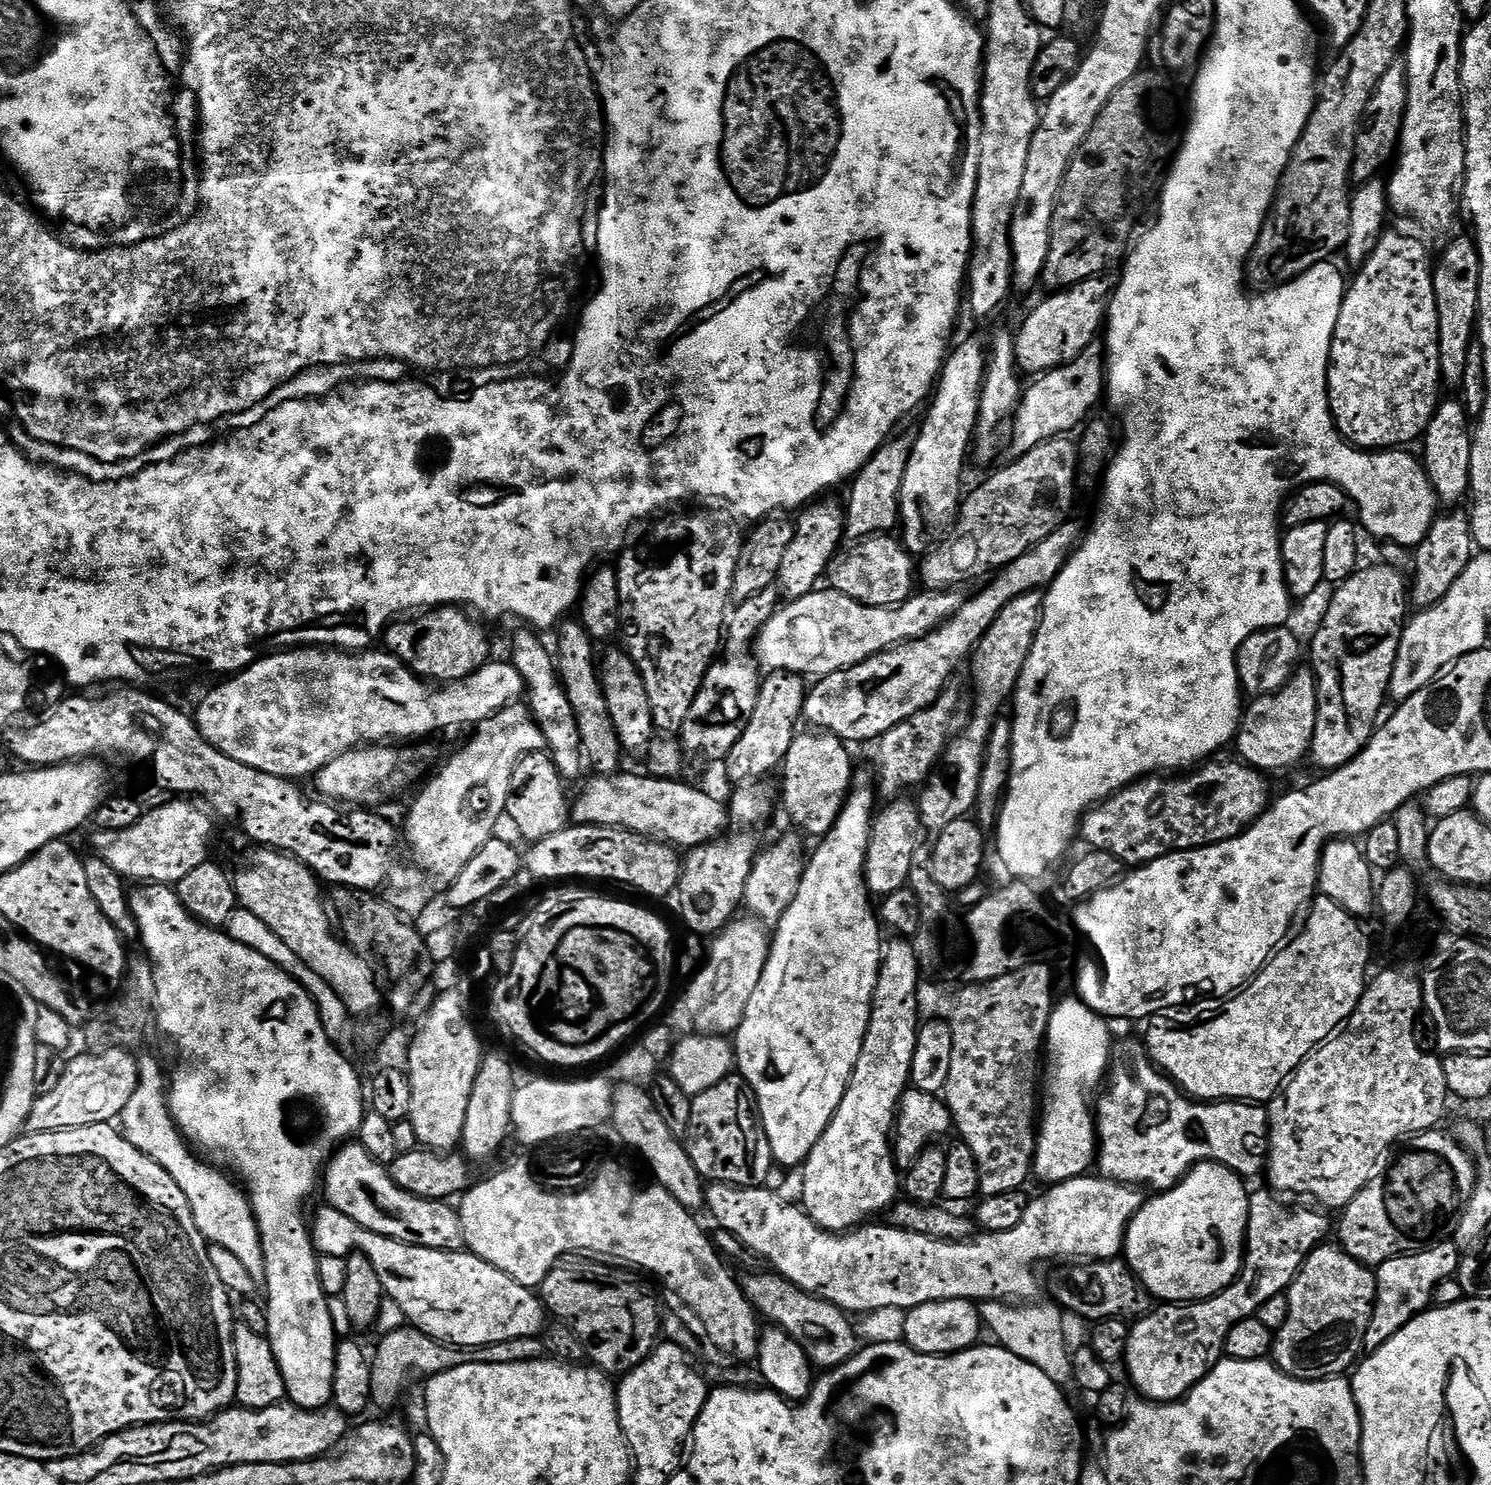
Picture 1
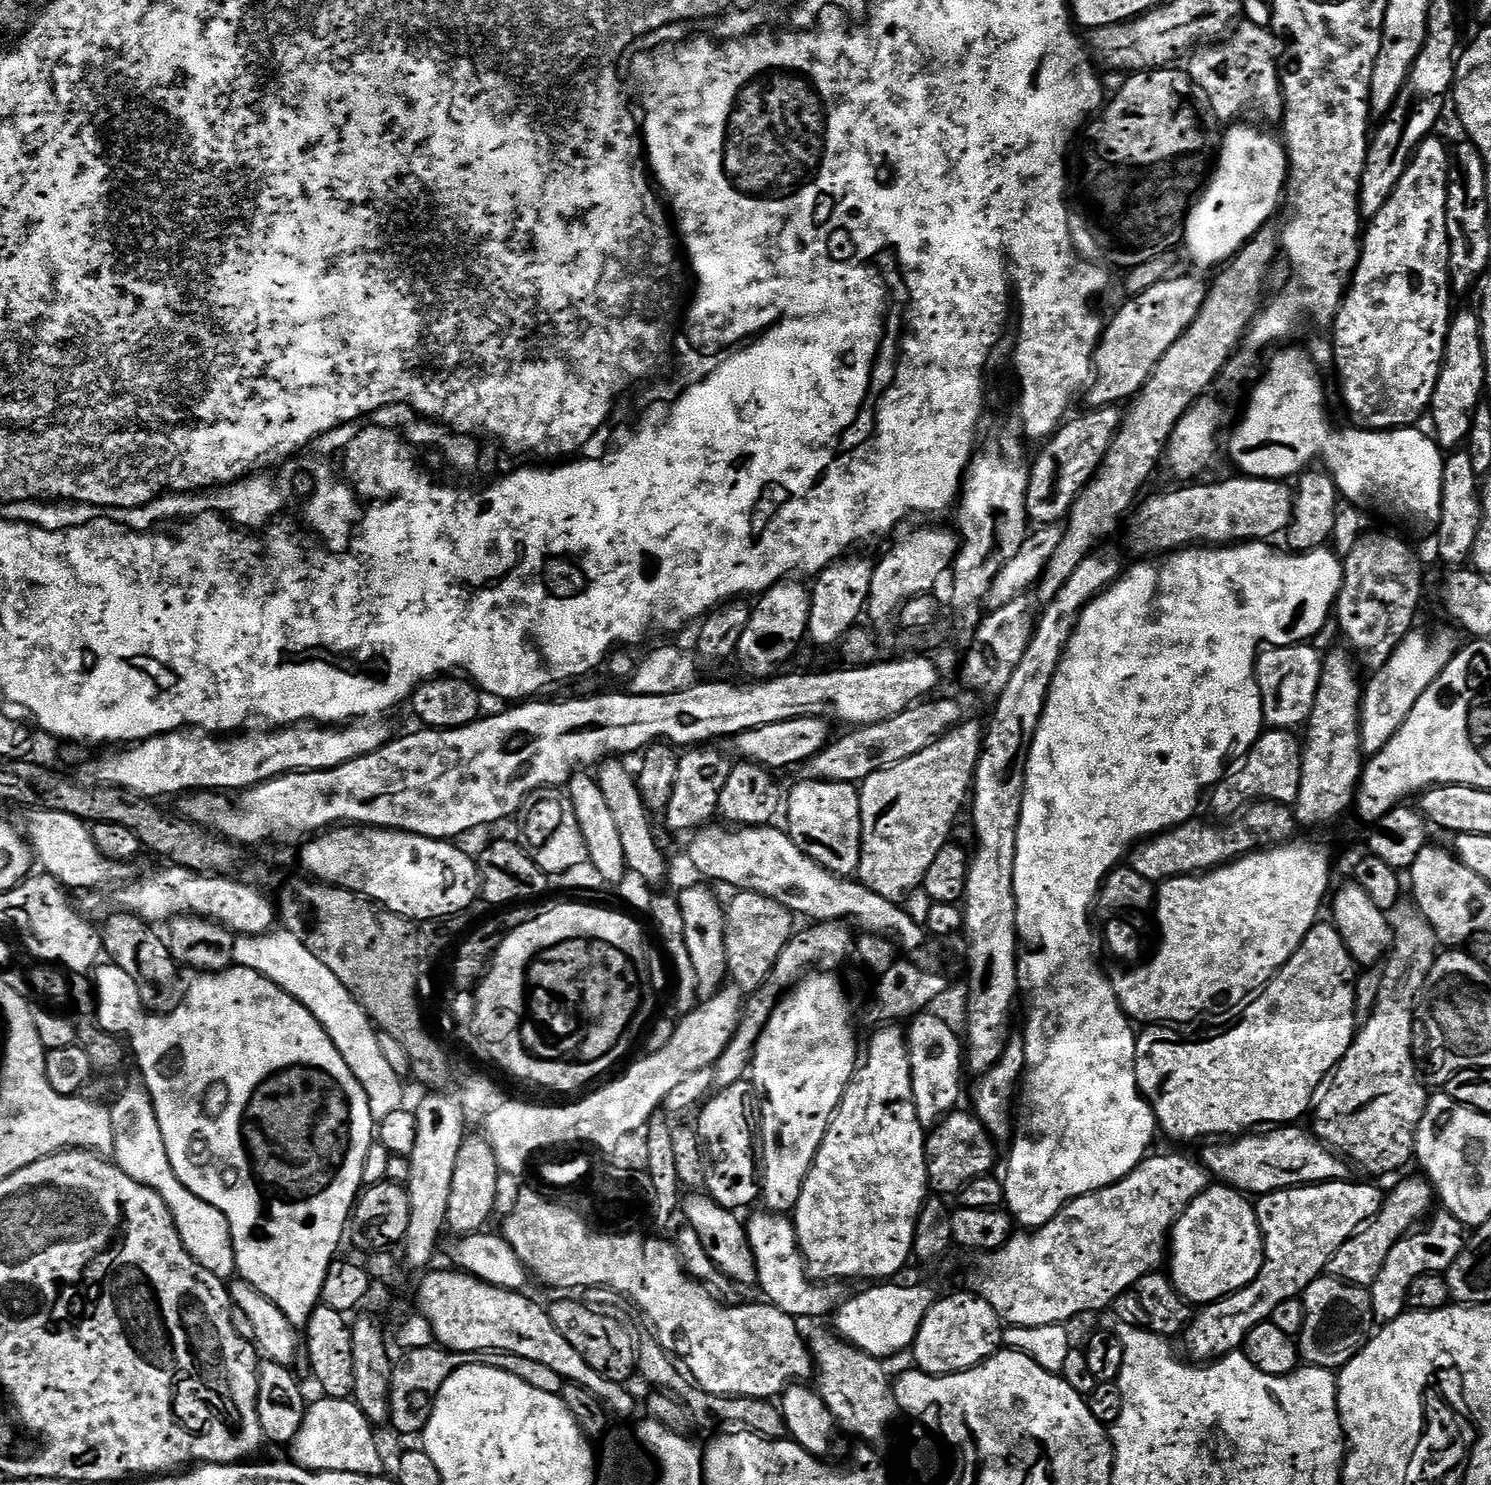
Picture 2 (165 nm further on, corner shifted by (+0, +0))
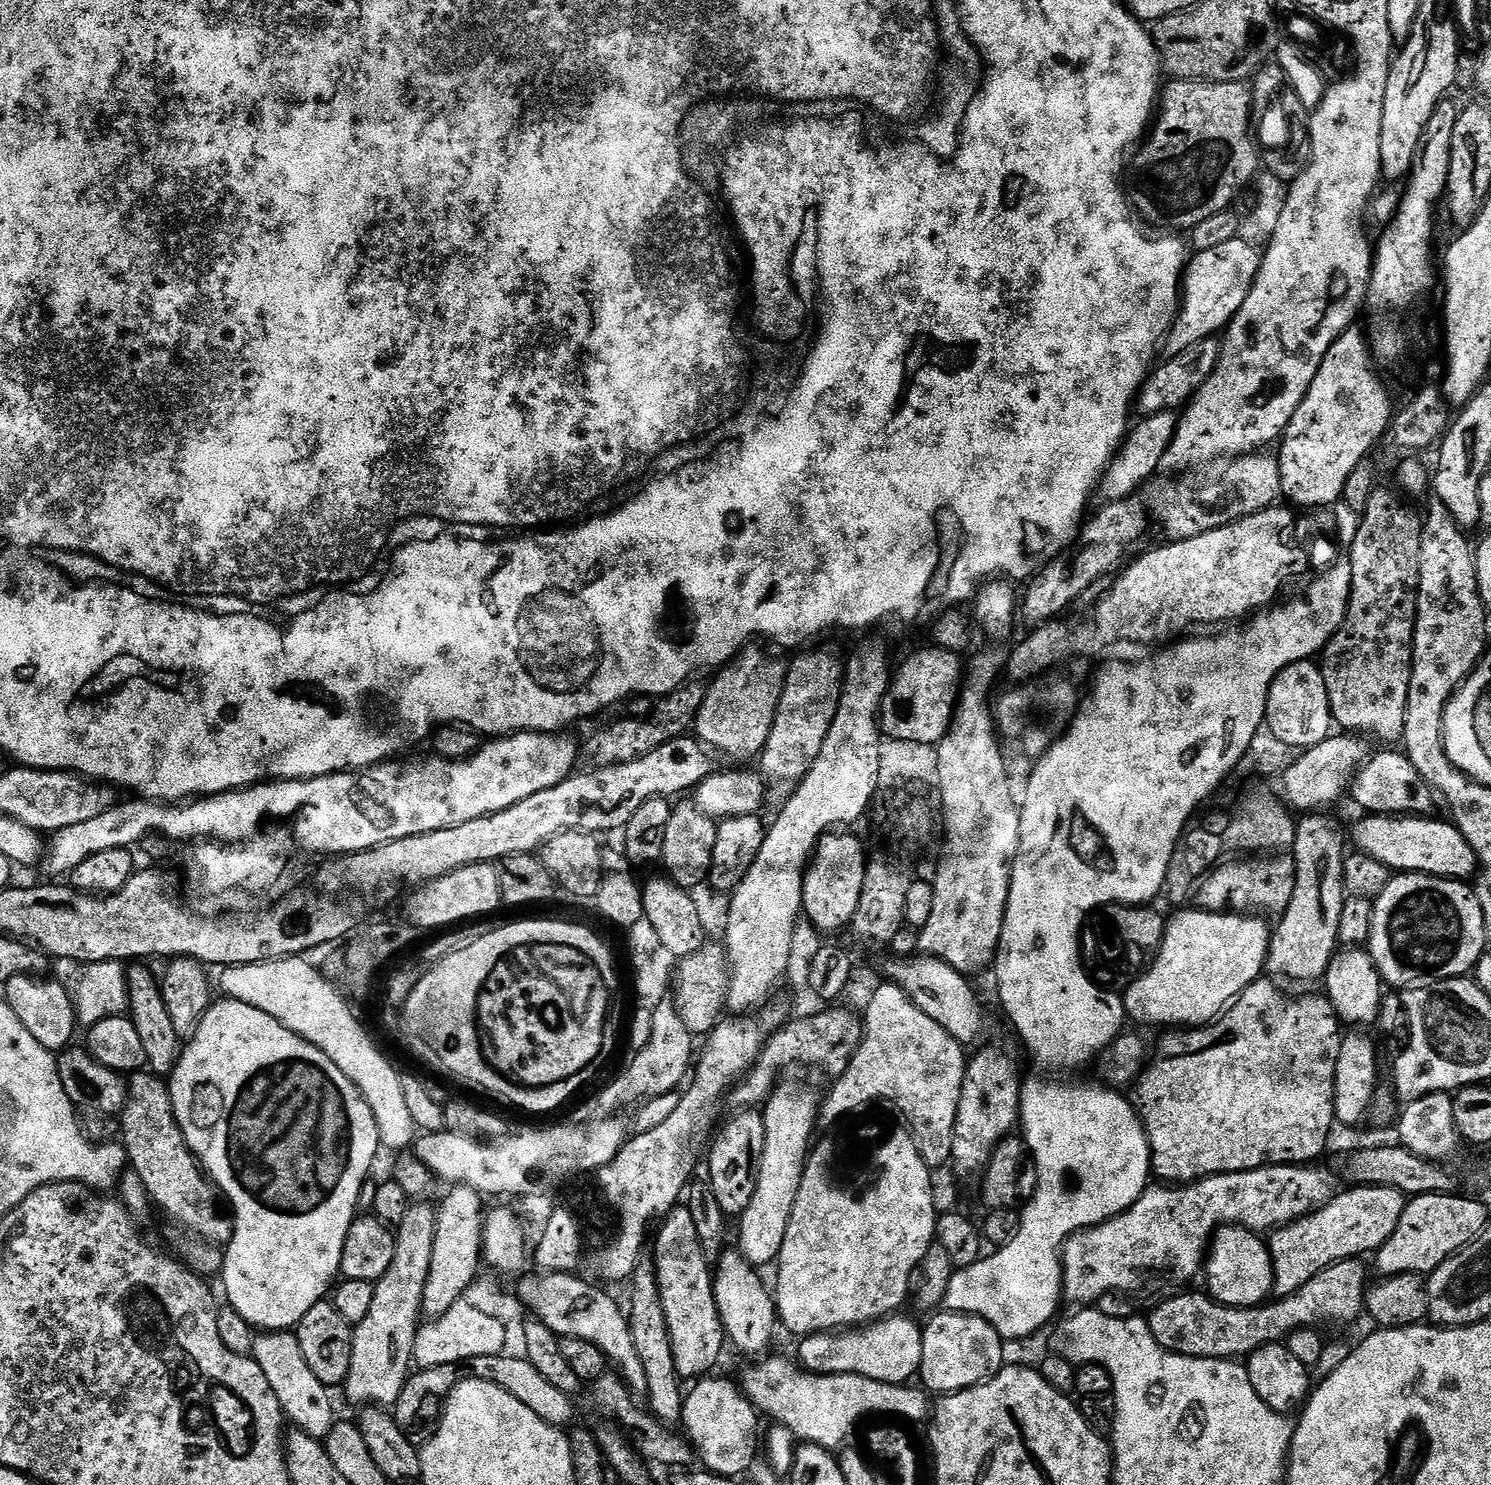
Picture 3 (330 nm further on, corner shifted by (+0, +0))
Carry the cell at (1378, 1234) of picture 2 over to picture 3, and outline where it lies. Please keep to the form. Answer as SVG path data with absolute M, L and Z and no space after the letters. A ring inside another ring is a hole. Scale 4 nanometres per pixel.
M1359 1259L1355 1260L1343 1260L1337 1264L1331 1264L1326 1270L1322 1270L1318 1274L1314 1274L1314 1278L1310 1278L1310 1282L1306 1282L1306 1286L1302 1286L1298 1290L1294 1290L1294 1294L1289 1296L1279 1297L1275 1302L1277 1304L1272 1304L1273 1302L1265 1303L1263 1306L1257 1306L1254 1308L1227 1308L1225 1304L1219 1304L1217 1300L1213 1300L1211 1296L1205 1294L1203 1291L1192 1292L1196 1290L1188 1290L1185 1296L1172 1296L1169 1300L1164 1300L1152 1313L1146 1316L1148 1322L1148 1329L1150 1334L1158 1342L1158 1346L1162 1346L1165 1352L1177 1352L1183 1356L1193 1356L1194 1358L1214 1358L1215 1360L1226 1360L1229 1358L1246 1358L1254 1350L1258 1350L1264 1344L1279 1344L1281 1342L1287 1341L1288 1335L1291 1332L1295 1332L1298 1328L1313 1328L1315 1329L1318 1324L1352 1324L1356 1319L1359 1318L1360 1312L1365 1311L1366 1308L1366 1283L1364 1284L1364 1268Z

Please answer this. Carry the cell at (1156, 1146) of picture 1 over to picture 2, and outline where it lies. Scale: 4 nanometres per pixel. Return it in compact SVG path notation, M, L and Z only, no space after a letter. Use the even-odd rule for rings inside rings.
M1276 1126L1259 1134L1241 1134L1219 1142L1208 1142L1204 1146L1203 1167L1217 1181L1256 1198L1283 1188L1325 1184L1328 1180L1347 1180L1350 1176L1349 1161L1337 1155L1323 1140L1316 1139L1311 1131L1303 1132L1300 1126Z

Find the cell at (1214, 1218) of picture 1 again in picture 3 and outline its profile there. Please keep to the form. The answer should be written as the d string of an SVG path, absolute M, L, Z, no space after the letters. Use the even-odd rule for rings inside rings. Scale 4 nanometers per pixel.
M1237 1224L1223 1225L1213 1232L1206 1251L1203 1275L1206 1280L1208 1276L1207 1295L1227 1308L1263 1305L1273 1295L1276 1282L1267 1243L1257 1233L1240 1228Z

